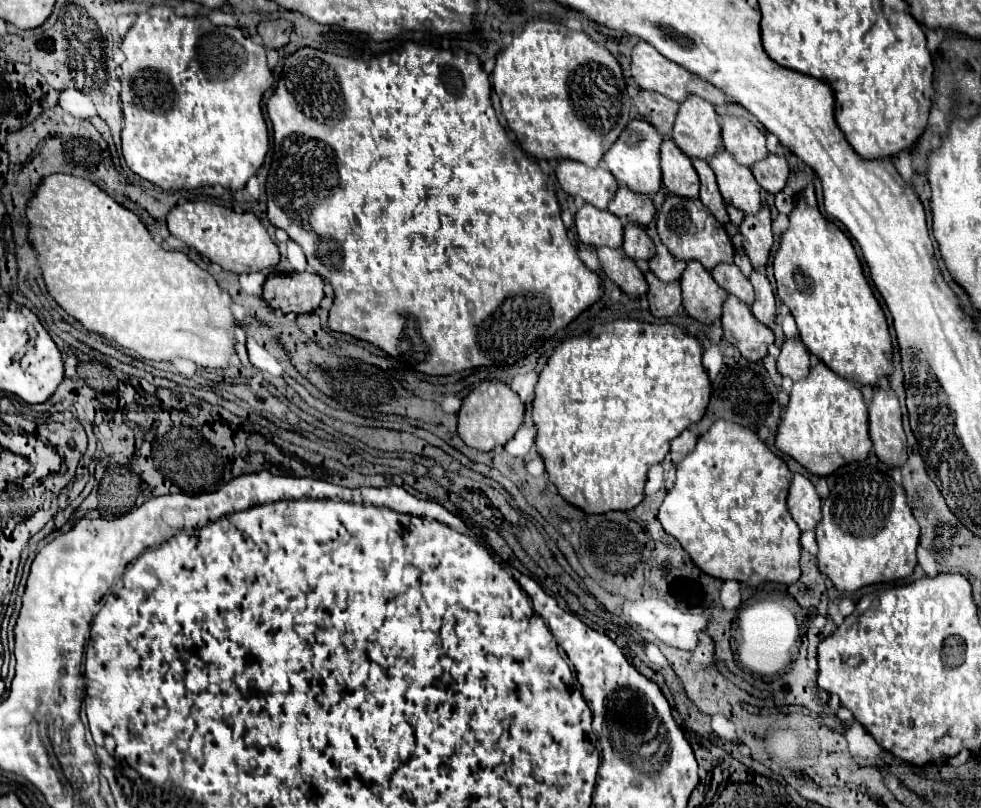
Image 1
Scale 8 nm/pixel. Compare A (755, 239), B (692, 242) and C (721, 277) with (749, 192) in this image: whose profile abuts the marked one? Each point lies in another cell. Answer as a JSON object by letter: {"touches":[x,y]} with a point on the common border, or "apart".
{"A":{"touches":[756,214]},"B":"apart","C":"apart"}

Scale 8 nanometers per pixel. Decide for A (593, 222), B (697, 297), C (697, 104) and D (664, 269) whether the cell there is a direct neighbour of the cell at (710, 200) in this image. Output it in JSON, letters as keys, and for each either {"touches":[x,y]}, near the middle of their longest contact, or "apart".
{"A":"apart","B":"apart","C":{"touches":[701,159]},"D":"apart"}

